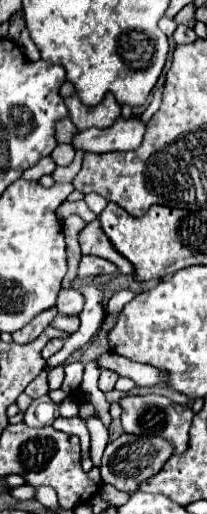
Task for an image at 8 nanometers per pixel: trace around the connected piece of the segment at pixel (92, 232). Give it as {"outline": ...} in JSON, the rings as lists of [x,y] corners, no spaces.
{"outline":[[[98,220],[88,222],[78,232],[78,242],[80,242],[82,254],[92,254],[92,256],[100,256],[100,258],[110,260],[110,262],[114,262],[118,266],[118,270],[122,274],[130,274],[132,272],[130,264],[126,264],[126,260],[122,260],[122,256],[118,256],[118,252],[114,252],[114,246],[110,244],[110,240],[106,240]]]}

